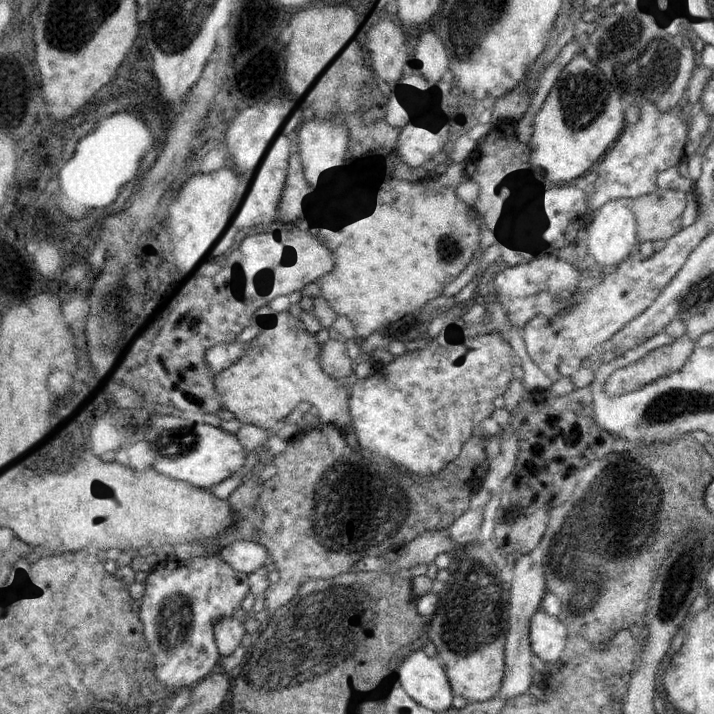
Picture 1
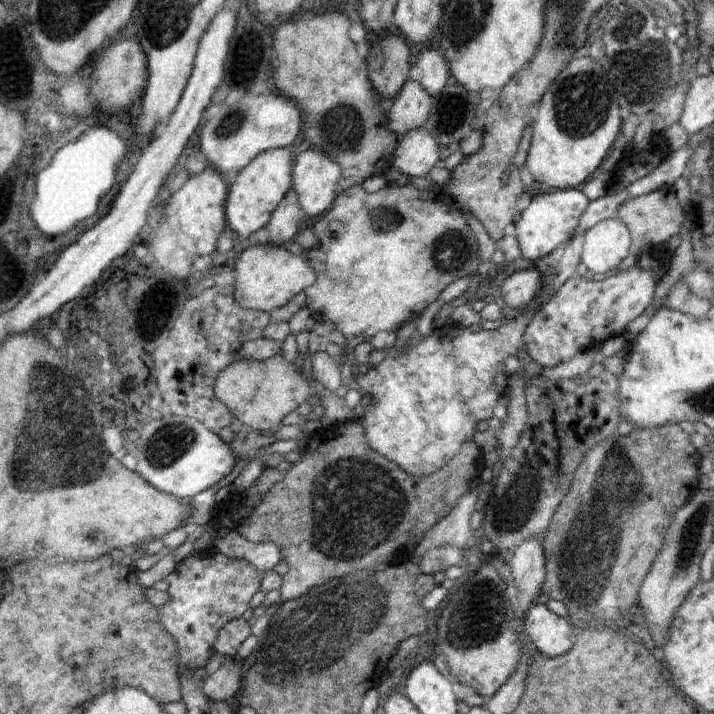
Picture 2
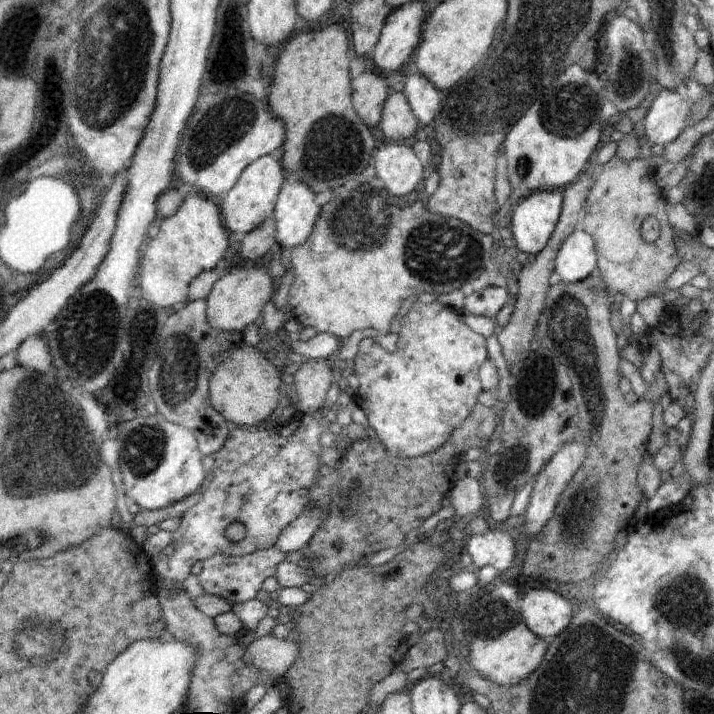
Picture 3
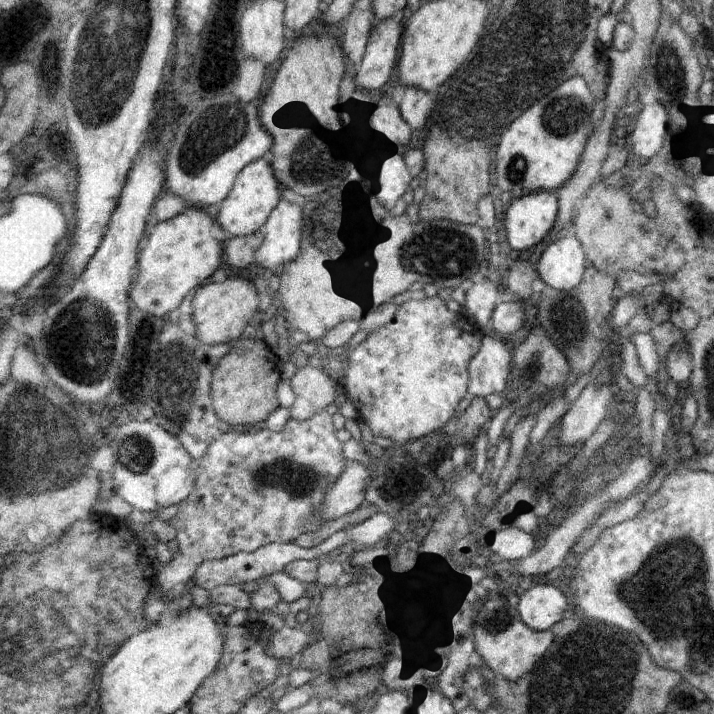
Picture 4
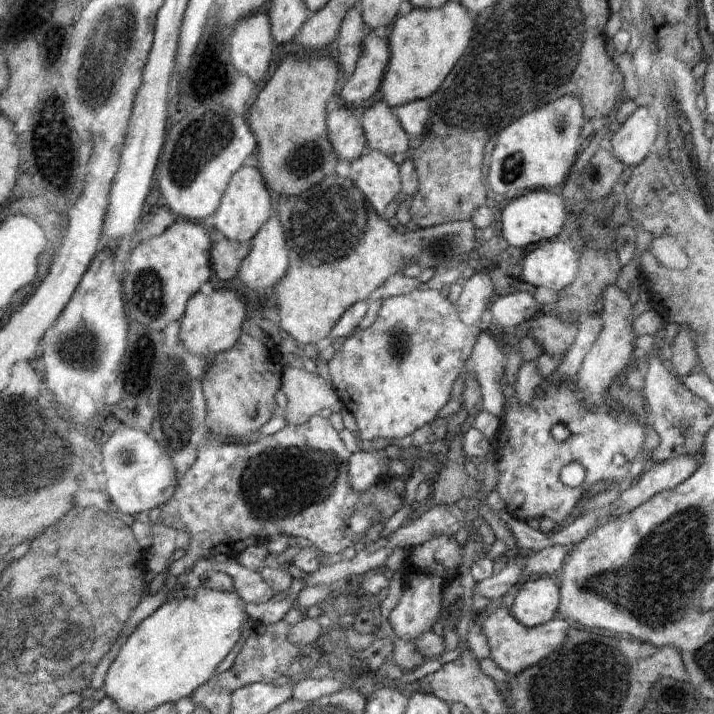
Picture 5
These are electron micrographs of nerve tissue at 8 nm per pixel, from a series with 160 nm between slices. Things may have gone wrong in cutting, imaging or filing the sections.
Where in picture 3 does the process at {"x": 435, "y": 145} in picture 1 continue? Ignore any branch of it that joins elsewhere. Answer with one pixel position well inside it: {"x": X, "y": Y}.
{"x": 399, "y": 170}

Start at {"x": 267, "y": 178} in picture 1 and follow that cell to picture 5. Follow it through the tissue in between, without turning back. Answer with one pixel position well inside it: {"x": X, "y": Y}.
{"x": 245, "y": 206}

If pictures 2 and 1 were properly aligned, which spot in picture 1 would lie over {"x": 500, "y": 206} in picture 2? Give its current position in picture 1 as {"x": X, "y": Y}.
{"x": 496, "y": 202}

